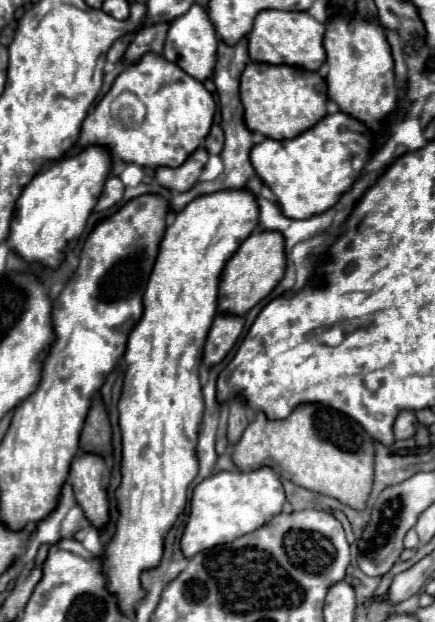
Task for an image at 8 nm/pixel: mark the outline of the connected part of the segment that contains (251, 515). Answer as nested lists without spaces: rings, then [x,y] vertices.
[[[269,466],[253,472],[217,472],[197,484],[193,490],[191,514],[181,538],[181,550],[185,556],[195,556],[201,550],[227,544],[239,536],[245,536],[255,528],[267,524],[271,516],[277,516],[283,504],[285,490],[281,478]]]

